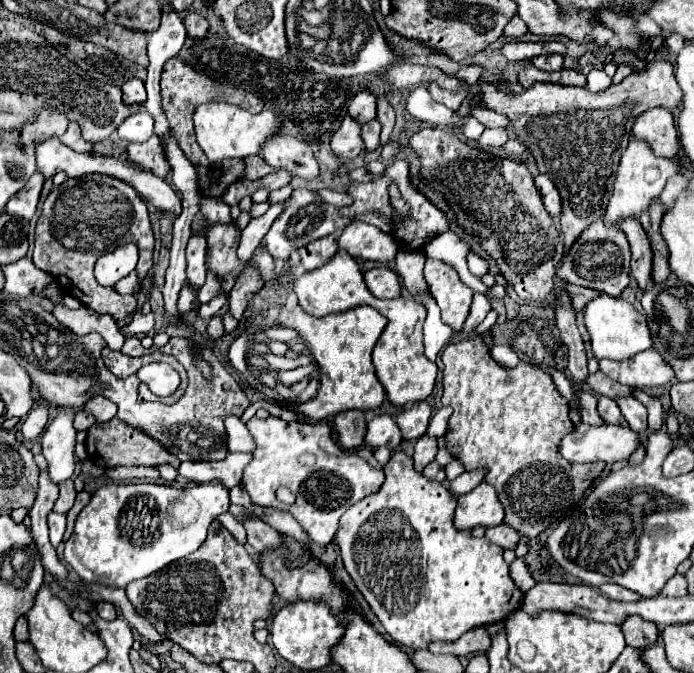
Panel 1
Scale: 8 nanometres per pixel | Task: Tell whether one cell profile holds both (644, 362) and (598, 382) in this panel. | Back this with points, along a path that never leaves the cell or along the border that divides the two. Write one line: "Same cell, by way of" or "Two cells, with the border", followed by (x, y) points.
Two cells, with the border (599, 370), (602, 371), (609, 379), (622, 383), (623, 385), (626, 385), (627, 387), (630, 387), (632, 390), (634, 390)

